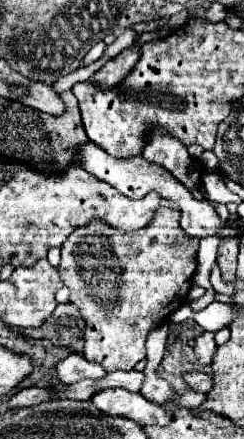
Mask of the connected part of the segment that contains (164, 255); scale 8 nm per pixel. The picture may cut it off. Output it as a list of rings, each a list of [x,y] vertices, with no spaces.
[[[159,207],[153,221],[137,231],[115,229],[105,221],[91,221],[85,227],[75,227],[61,247],[61,263],[57,269],[71,291],[69,301],[79,307],[87,325],[83,357],[103,365],[107,371],[131,371],[141,359],[145,359],[147,335],[167,321],[171,311],[187,303],[187,293],[197,267],[197,247],[199,239],[183,233],[179,211],[169,207]]]

